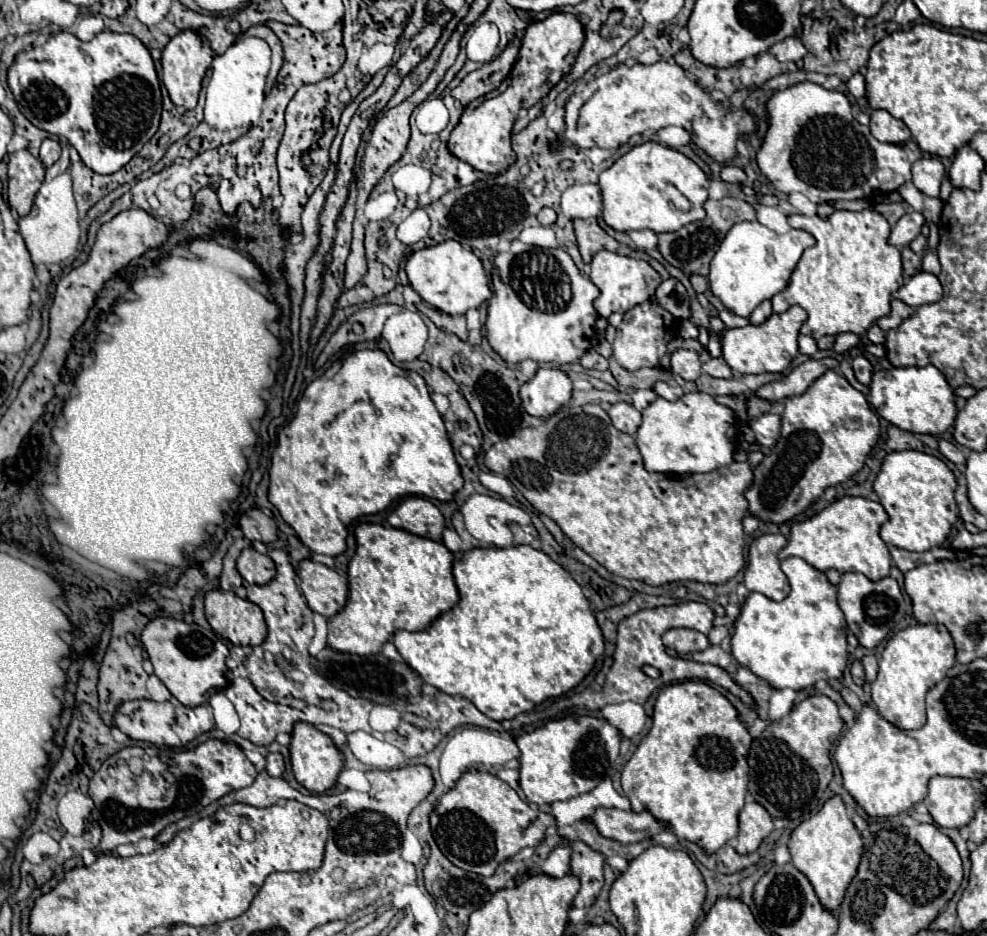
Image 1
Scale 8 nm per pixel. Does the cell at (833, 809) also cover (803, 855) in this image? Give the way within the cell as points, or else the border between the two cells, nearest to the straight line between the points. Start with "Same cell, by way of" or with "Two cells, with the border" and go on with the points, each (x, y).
Same cell, by way of (817, 833)

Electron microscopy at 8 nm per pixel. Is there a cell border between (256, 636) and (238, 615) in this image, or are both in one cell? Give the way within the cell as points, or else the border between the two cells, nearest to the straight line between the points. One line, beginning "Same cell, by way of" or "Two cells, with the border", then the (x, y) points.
Same cell, by way of (245, 626)

